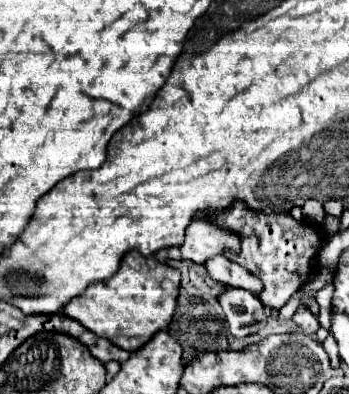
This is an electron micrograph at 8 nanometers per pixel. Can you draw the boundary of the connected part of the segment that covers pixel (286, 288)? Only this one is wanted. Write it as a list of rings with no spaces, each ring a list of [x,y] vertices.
[[[236,203],[232,209],[220,215],[210,213],[204,219],[232,229],[242,237],[242,251],[238,255],[226,253],[226,257],[262,279],[264,291],[260,293],[260,301],[270,309],[280,309],[300,289],[300,285],[308,281],[308,273],[312,273],[316,263],[316,253],[322,247],[318,229],[310,223],[294,221],[290,213],[266,215],[262,211],[252,211],[246,209],[242,203]]]

